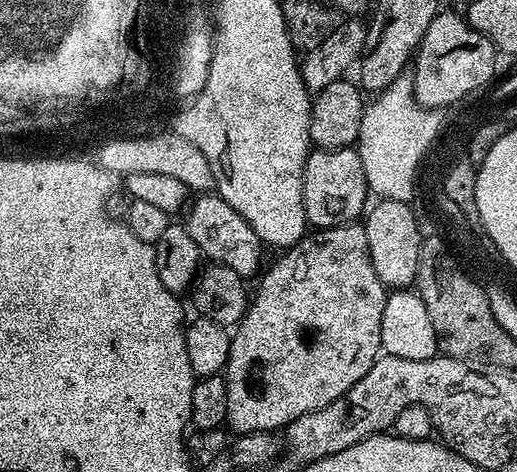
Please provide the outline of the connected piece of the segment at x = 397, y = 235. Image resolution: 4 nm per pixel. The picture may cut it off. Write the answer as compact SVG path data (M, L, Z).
M385 198L376 201L366 211L361 224L369 240L369 256L373 260L373 268L384 286L388 288L410 287L419 271L419 250L422 247L416 211L408 203Z

